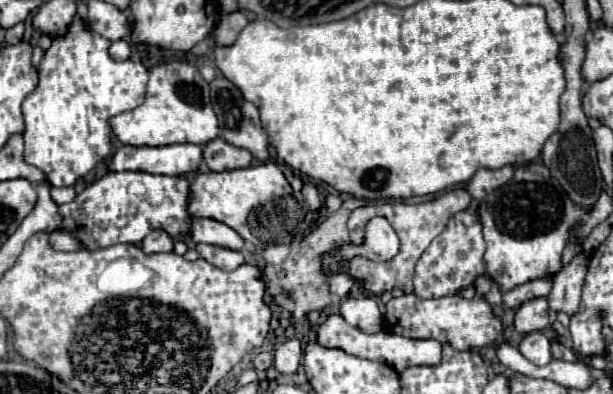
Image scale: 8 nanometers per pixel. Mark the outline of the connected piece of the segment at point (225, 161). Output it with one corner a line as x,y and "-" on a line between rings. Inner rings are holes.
216,139
204,147
204,161
212,171
226,171
248,167
252,163
252,155
250,151
238,149
224,139

